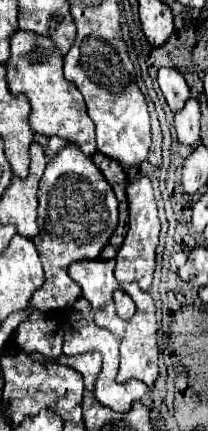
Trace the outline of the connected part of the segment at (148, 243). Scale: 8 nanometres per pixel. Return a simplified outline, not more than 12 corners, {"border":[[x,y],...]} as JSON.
{"border":[[144,176],[126,188],[130,228],[116,254],[116,280],[152,284],[160,234]]}

